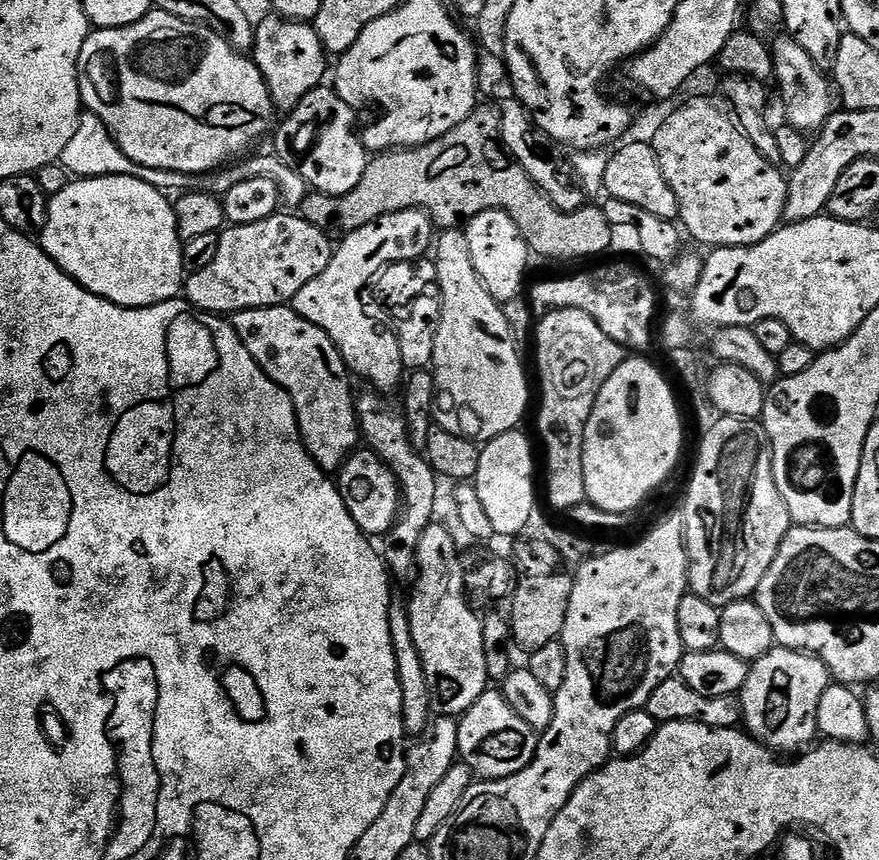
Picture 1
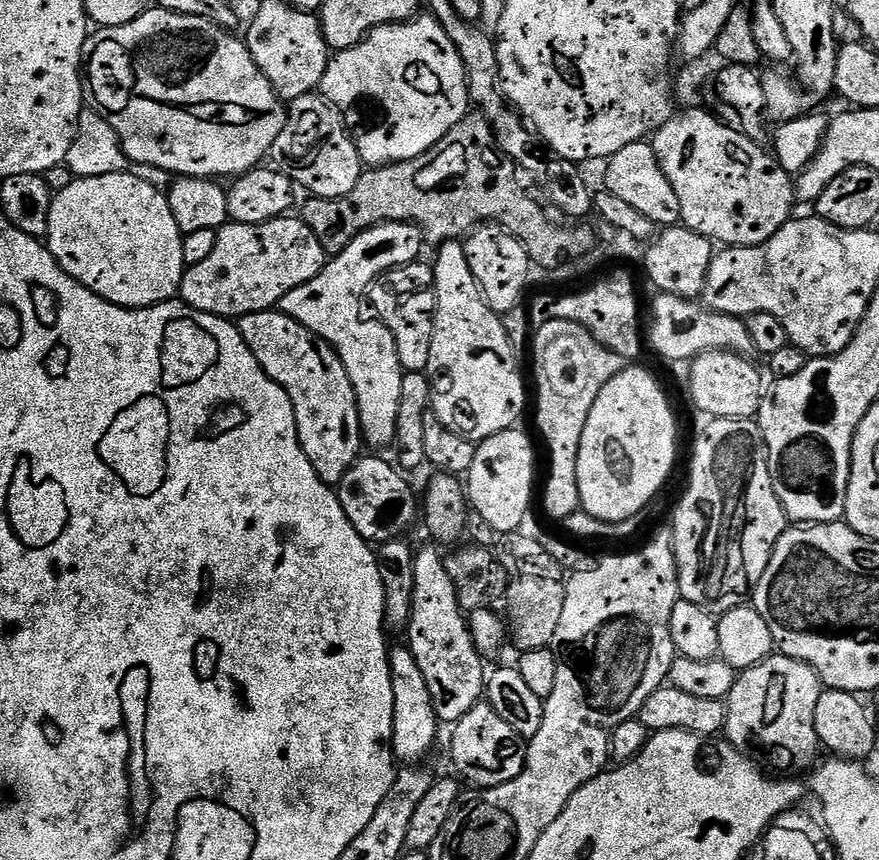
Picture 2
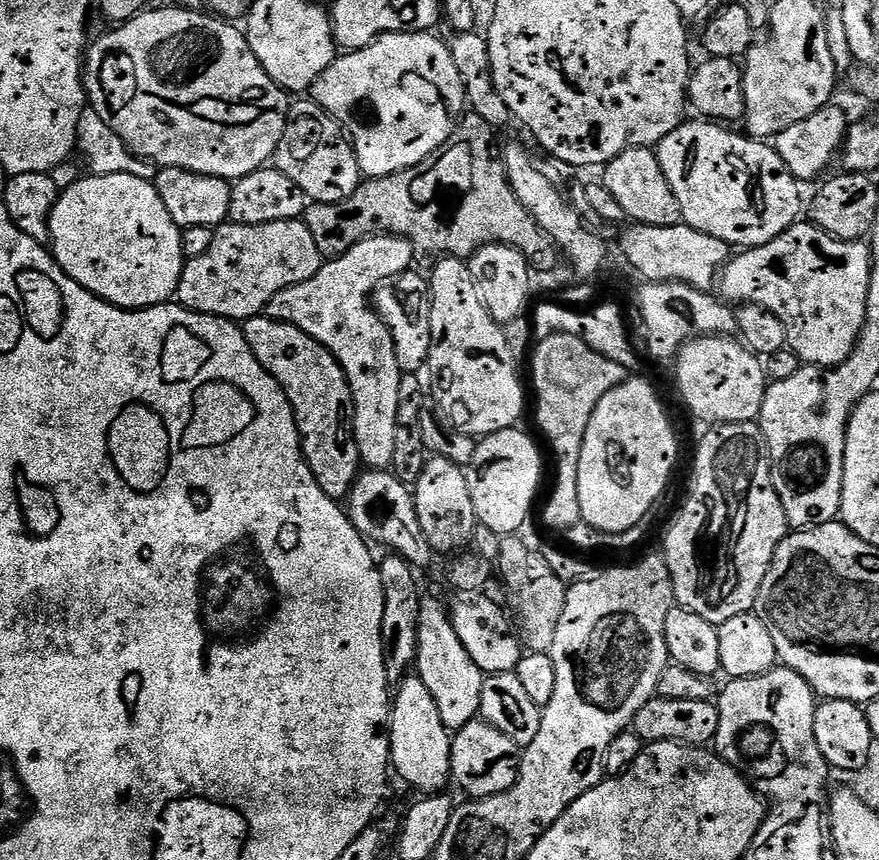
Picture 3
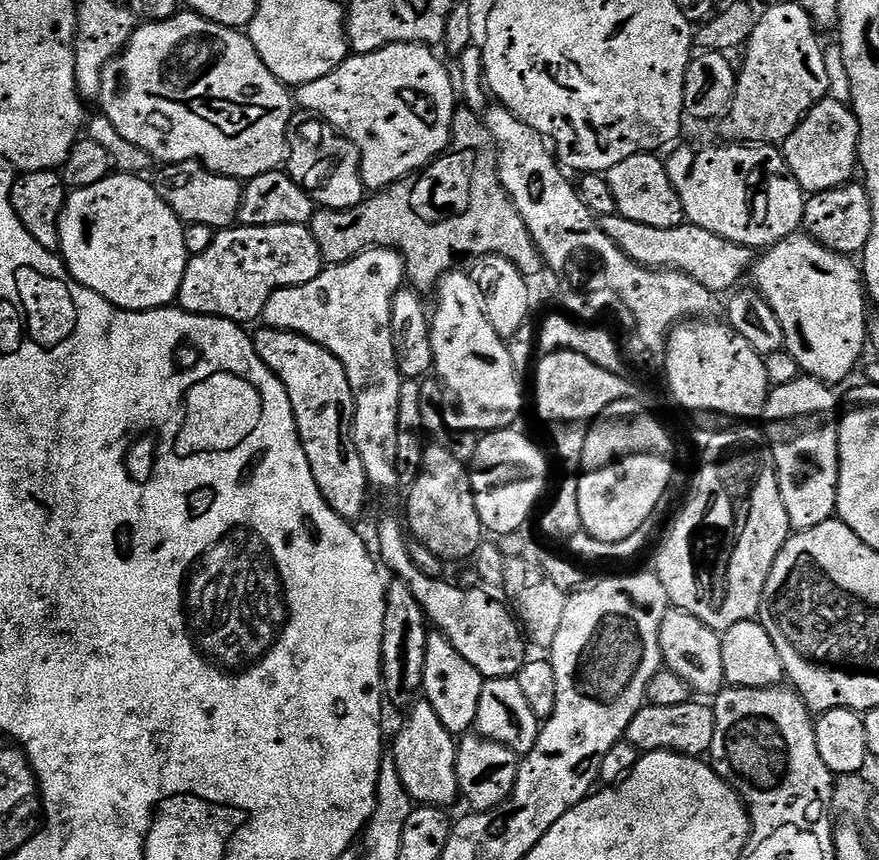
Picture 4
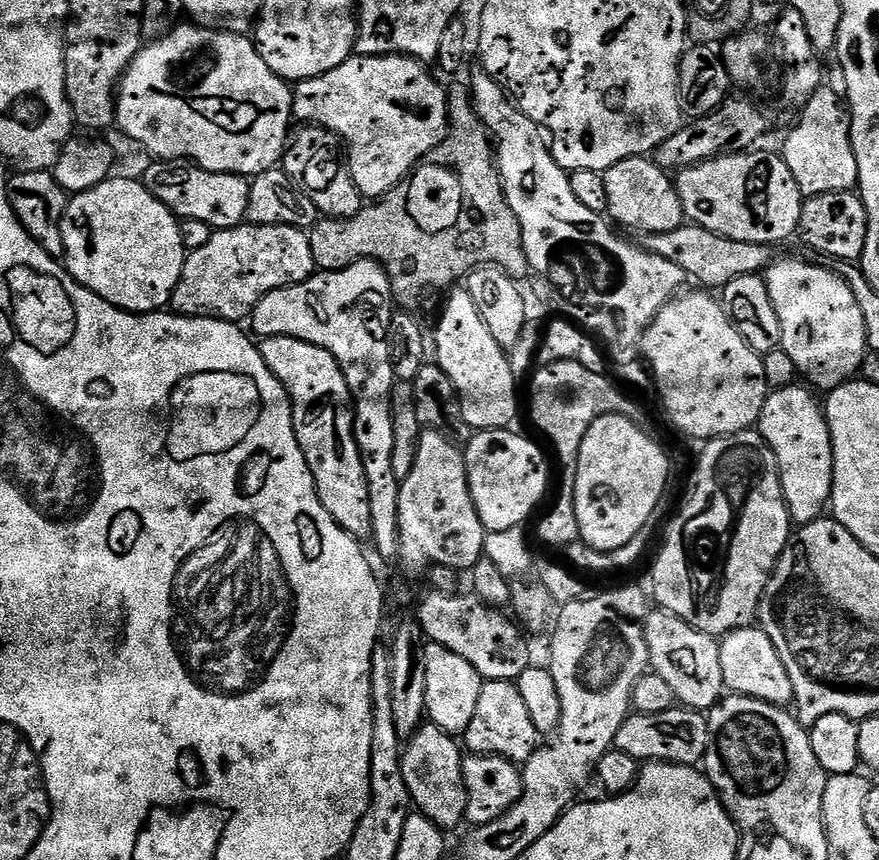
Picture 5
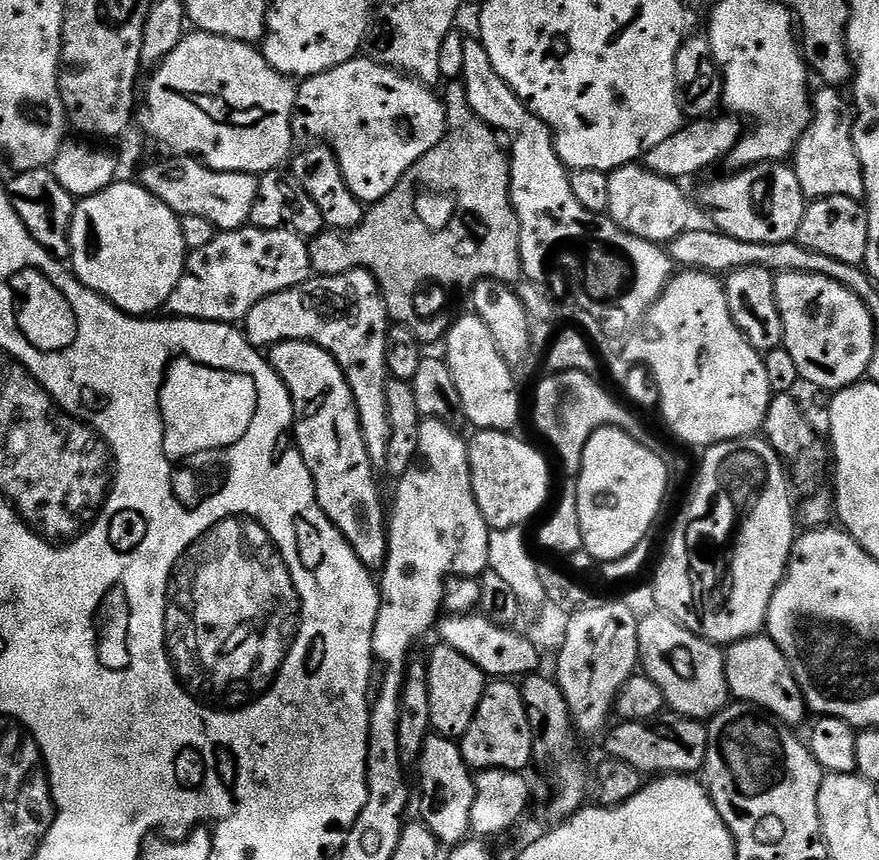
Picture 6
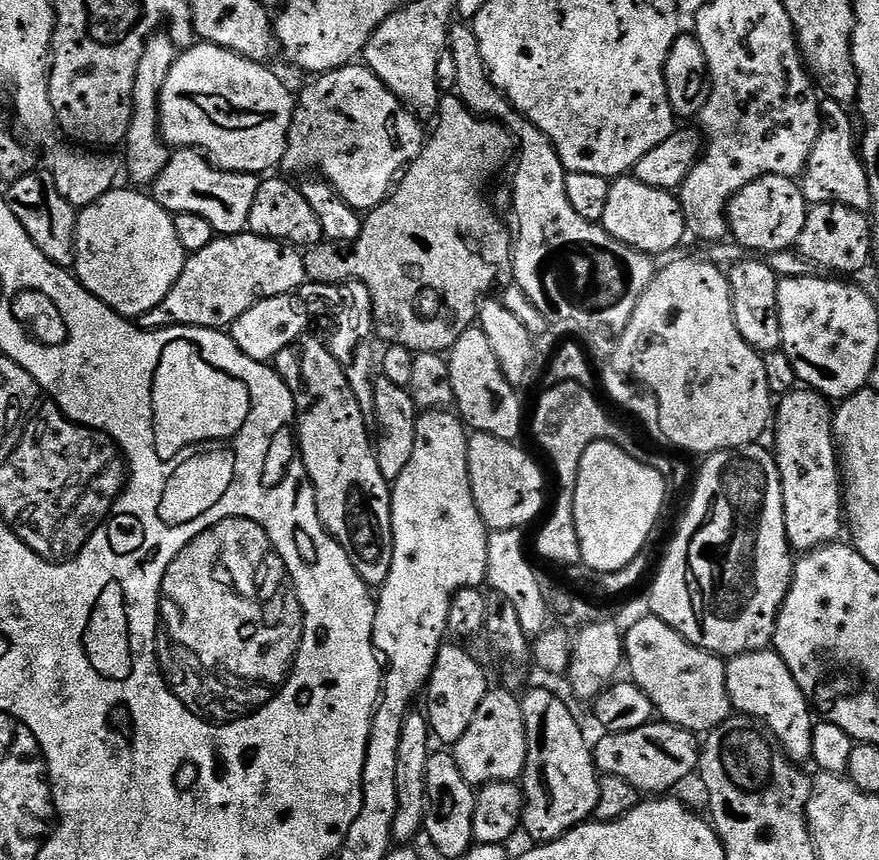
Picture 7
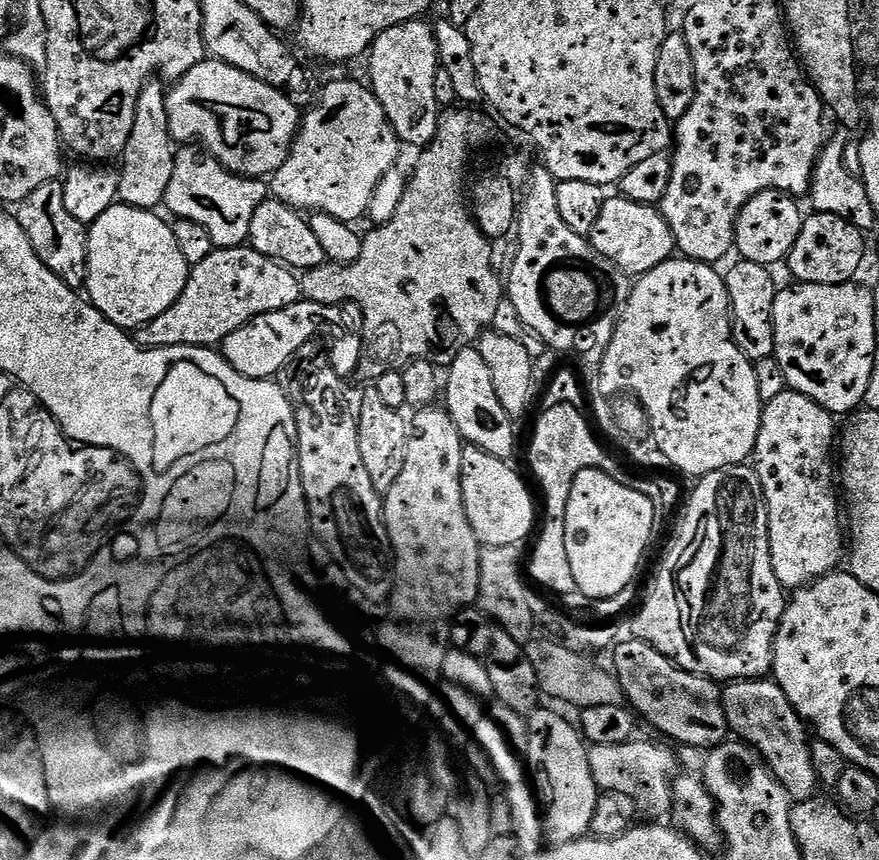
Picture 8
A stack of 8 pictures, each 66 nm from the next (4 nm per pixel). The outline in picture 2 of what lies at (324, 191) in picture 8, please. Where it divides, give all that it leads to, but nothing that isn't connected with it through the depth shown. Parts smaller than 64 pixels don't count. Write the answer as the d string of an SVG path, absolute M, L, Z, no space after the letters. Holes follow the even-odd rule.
M420 14L398 24L383 24L369 32L361 44L336 52L328 61L326 74L322 74L318 92L333 108L346 114L358 154L368 166L397 164L426 154L470 112L462 54L458 54L450 34L431 14Z

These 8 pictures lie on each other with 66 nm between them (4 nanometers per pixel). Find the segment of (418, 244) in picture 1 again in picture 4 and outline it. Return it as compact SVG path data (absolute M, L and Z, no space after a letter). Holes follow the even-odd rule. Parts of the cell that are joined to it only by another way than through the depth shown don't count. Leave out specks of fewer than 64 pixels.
M368 248L364 252L359 252L357 256L350 258L344 264L334 264L325 267L324 271L318 274L318 278L314 278L302 286L290 286L289 288L274 290L274 294L270 294L270 298L266 302L262 317L263 327L277 328L278 330L286 330L287 332L297 332L300 336L304 336L308 340L313 340L315 344L322 346L330 354L334 354L334 358L338 358L338 362L346 370L348 381L350 382L350 390L352 391L352 403L354 405L352 441L358 450L358 458L362 458L362 470L366 470L366 478L368 479L369 485L375 491L377 488L380 492L392 492L395 488L399 489L401 487L396 463L398 462L398 390L400 389L402 377L396 365L394 338L391 337L391 310L392 300L395 298L396 293L401 290L405 280L404 258L395 248Z

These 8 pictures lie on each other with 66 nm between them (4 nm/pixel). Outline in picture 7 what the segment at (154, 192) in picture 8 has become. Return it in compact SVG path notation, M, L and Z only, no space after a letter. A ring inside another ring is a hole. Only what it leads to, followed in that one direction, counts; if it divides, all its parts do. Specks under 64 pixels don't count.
M157 31L155 36L148 39L142 52L142 62L138 62L138 70L134 74L132 117L128 127L126 149L128 148L128 176L136 186L152 185L158 174L162 174L162 170L166 170L168 165L170 148L160 134L160 95L162 86L166 86L166 74L170 74L177 55L178 49L172 37L167 31Z

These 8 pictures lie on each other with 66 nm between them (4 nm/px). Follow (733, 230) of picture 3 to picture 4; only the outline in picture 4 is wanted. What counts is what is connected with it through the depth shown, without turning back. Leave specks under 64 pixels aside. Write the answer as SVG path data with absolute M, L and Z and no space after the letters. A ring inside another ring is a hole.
M720 142L717 148L704 148L700 153L692 148L680 148L672 157L667 157L666 163L668 177L682 202L687 223L696 224L702 230L708 230L711 234L720 235L746 248L767 250L803 225L806 193L798 186L779 147Z

